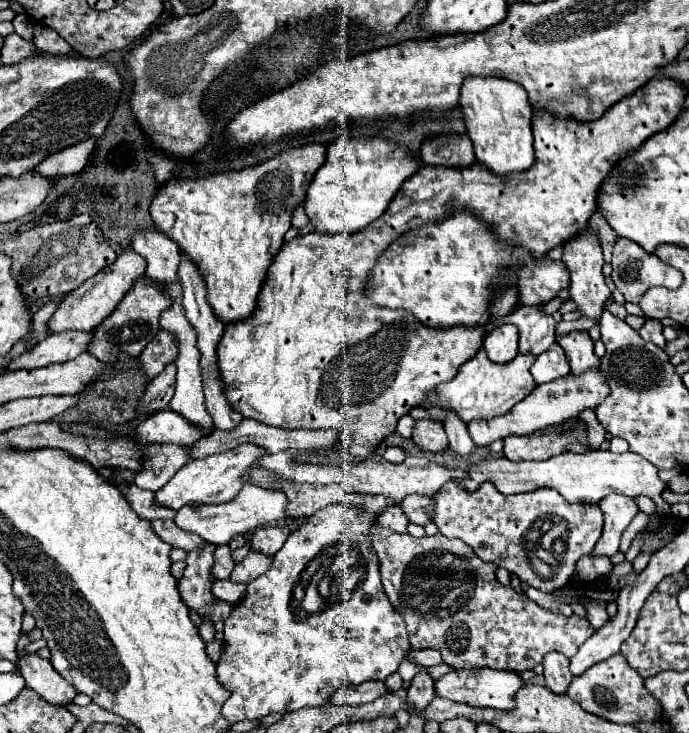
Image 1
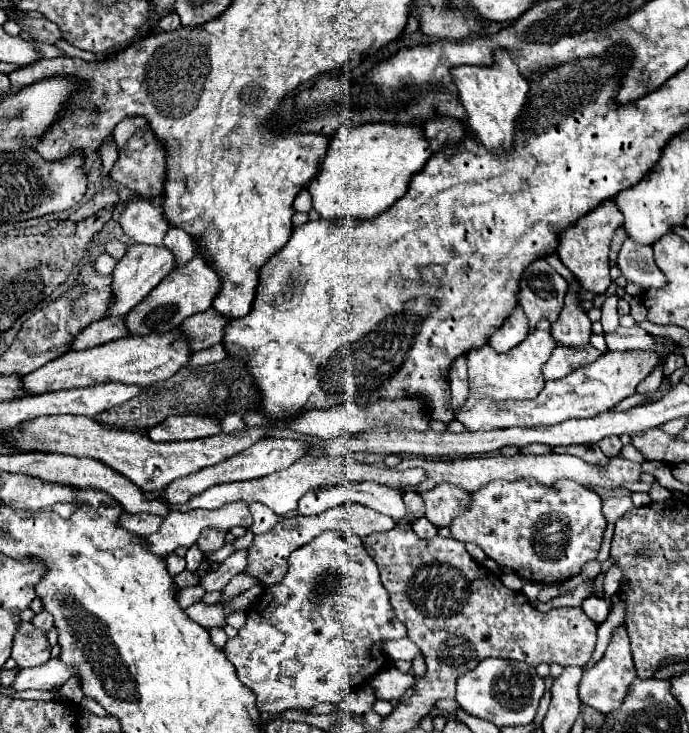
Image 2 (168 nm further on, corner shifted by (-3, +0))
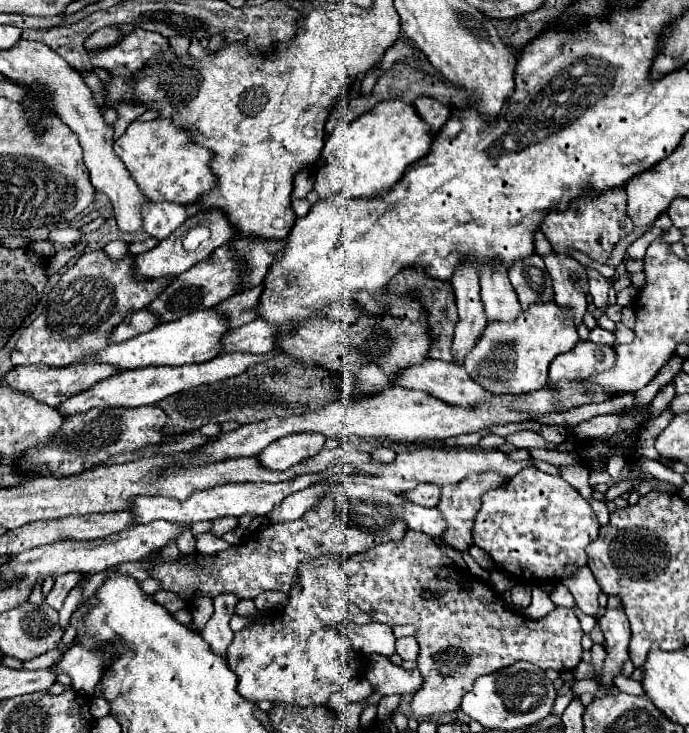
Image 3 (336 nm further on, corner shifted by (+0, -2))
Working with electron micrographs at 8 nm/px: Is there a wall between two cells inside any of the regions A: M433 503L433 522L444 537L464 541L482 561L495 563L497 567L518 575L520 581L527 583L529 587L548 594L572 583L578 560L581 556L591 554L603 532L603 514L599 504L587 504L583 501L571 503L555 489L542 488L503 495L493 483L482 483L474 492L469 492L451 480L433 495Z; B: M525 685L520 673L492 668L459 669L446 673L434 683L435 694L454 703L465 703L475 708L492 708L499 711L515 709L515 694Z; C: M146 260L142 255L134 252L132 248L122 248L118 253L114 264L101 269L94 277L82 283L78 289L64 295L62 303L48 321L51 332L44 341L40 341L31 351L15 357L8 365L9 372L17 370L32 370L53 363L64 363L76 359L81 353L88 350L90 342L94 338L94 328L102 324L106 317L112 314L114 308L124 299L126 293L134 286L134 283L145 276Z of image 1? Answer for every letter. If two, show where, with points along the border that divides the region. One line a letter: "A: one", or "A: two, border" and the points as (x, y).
A: one
B: one
C: two, border (92, 331), (66, 329), (51, 333)

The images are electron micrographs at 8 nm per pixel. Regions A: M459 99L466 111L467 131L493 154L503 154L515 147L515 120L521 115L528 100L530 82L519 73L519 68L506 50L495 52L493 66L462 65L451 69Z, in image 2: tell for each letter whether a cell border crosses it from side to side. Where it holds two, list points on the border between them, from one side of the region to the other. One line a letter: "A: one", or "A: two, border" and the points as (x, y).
A: one

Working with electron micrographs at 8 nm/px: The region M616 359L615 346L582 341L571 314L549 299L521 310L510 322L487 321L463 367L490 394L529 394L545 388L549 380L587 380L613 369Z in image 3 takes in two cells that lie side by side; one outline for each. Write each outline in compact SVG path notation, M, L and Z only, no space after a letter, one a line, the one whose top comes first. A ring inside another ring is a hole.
M555 299L533 303L510 322L487 321L476 346L466 355L463 367L483 390L490 394L529 394L545 388L549 366L561 353L580 341L577 325Z
M580 340L574 349L553 359L549 366L549 380L587 380L613 369L616 359L615 346Z

